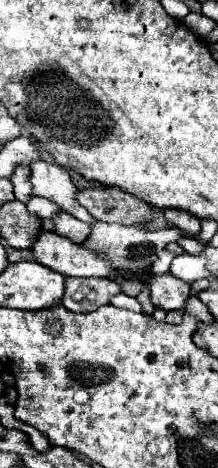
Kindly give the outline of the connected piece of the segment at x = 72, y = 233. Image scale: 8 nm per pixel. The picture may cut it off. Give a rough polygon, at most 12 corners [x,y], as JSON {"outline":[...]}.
{"outline":[[61,211],[53,221],[57,233],[83,243],[89,239],[91,223]]}

